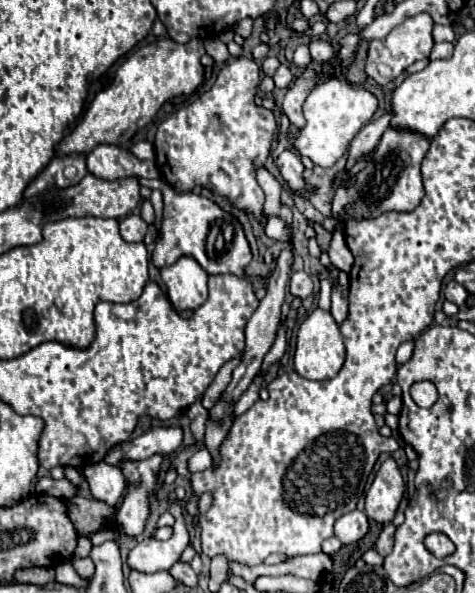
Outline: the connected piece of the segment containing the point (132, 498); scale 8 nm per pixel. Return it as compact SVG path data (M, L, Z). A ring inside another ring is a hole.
M151 455L145 461L127 461L121 471L127 477L129 493L125 495L121 507L117 509L115 529L125 535L139 535L149 519L149 497L157 487L157 473L161 469L164 456Z

